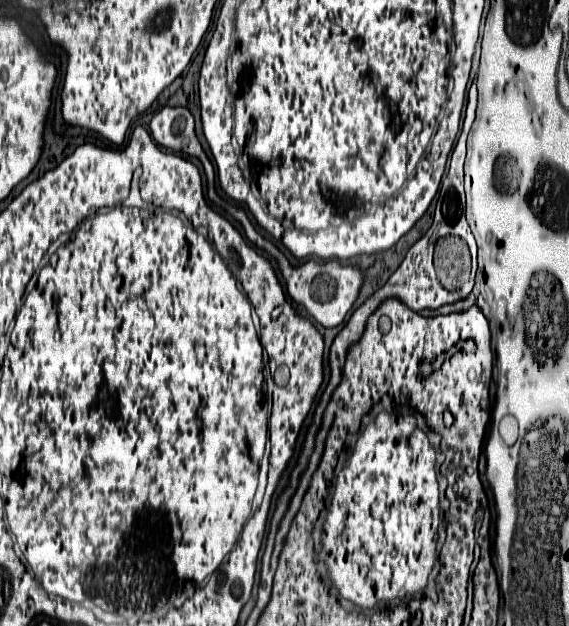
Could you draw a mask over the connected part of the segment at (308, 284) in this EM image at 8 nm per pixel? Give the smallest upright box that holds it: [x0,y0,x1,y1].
[269,243,365,327]

